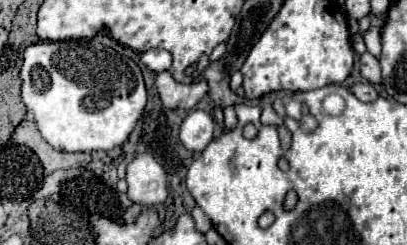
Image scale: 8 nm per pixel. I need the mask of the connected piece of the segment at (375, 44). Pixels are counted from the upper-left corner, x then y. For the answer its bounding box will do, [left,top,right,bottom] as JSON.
[363,27,381,57]

